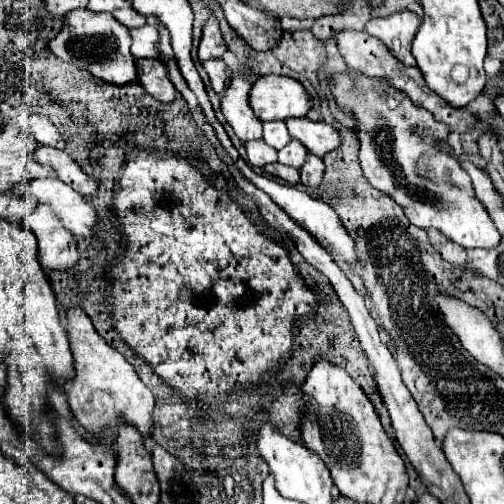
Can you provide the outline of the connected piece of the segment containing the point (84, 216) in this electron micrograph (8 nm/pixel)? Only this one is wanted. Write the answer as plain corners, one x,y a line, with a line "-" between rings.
56,177
34,179
30,183
18,185
12,193
32,193
40,203
52,205
56,215
64,221
64,227
76,237
96,237
92,227
98,225
96,209
70,185

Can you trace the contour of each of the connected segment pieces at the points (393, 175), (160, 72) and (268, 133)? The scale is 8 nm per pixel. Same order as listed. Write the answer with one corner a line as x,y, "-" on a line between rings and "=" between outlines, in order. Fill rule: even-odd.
352,69
330,77
330,93
336,107
358,121
356,135
360,139
360,165
364,177
372,187
390,195
412,225
422,229
434,227
466,249
494,249
500,245
500,233
486,207
476,199
470,175
456,157
438,149
438,143
448,143
448,125
436,121
430,111
410,99
400,99
398,107
390,109
386,97
394,97
400,91
386,79
368,77
=
136,59
138,67
138,83
142,89
162,103
170,103
176,99
176,89
168,79
166,65
160,59
=
268,121
264,123
264,141
274,147
274,149
282,149
284,145
290,143
290,133
284,125
284,121

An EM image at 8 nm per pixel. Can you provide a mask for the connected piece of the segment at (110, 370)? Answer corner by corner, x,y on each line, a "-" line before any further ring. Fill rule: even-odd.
80,307
66,309
66,327
68,339
74,355
74,377
64,383
64,393
68,397
68,405
76,421
88,429
92,437
100,437
102,427
114,423
114,417
124,417
128,423
136,425
142,437
152,435
152,411
154,411
154,395
140,381
134,367
114,349
110,347
94,329
92,321

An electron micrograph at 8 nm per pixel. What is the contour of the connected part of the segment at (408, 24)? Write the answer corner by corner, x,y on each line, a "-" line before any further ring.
400,11
390,17
378,17
366,23
366,31
384,41
390,53
406,65
416,65
416,59
412,57
410,49
418,27
420,27
420,17
410,11

